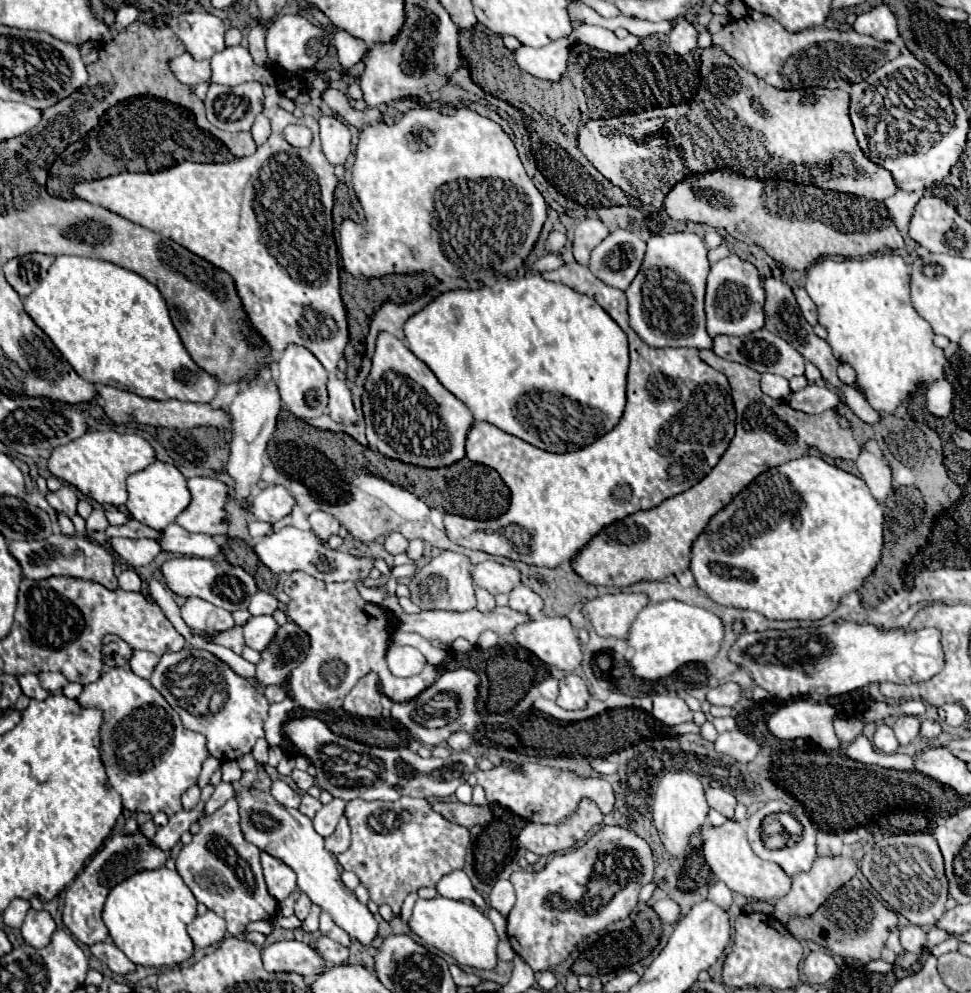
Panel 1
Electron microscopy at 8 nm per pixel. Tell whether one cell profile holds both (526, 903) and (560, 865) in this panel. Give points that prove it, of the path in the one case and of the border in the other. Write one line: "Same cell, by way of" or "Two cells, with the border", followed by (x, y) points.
Same cell, by way of (538, 880)

